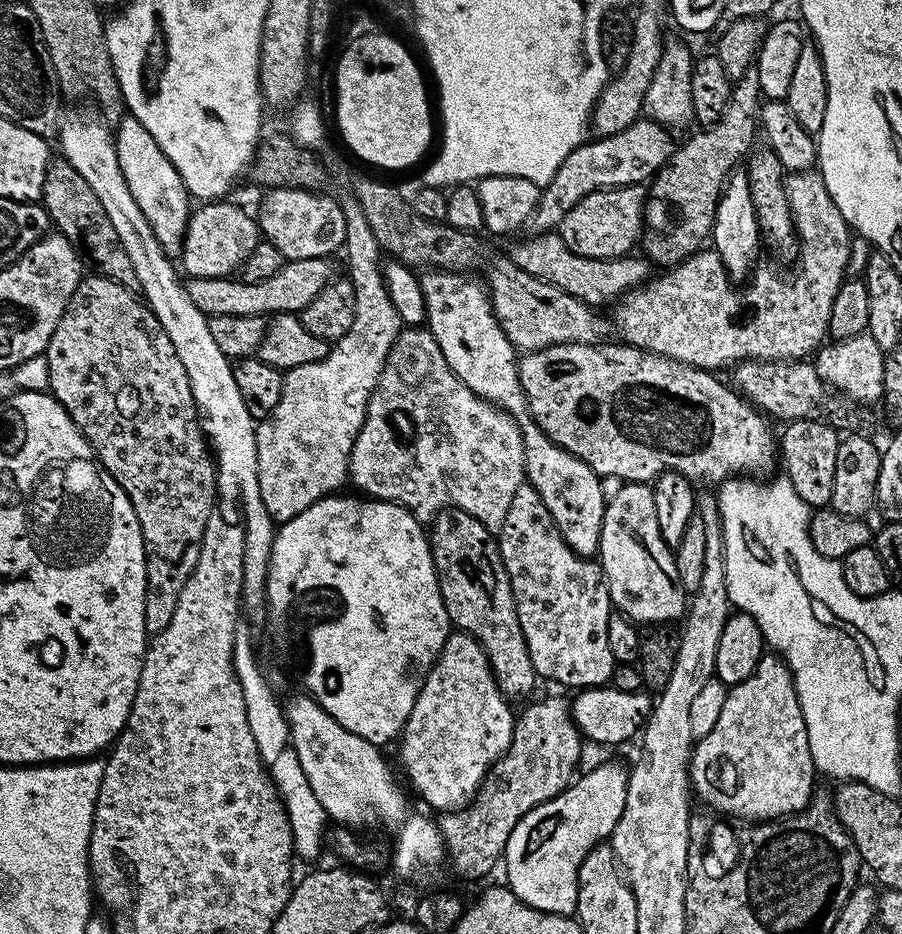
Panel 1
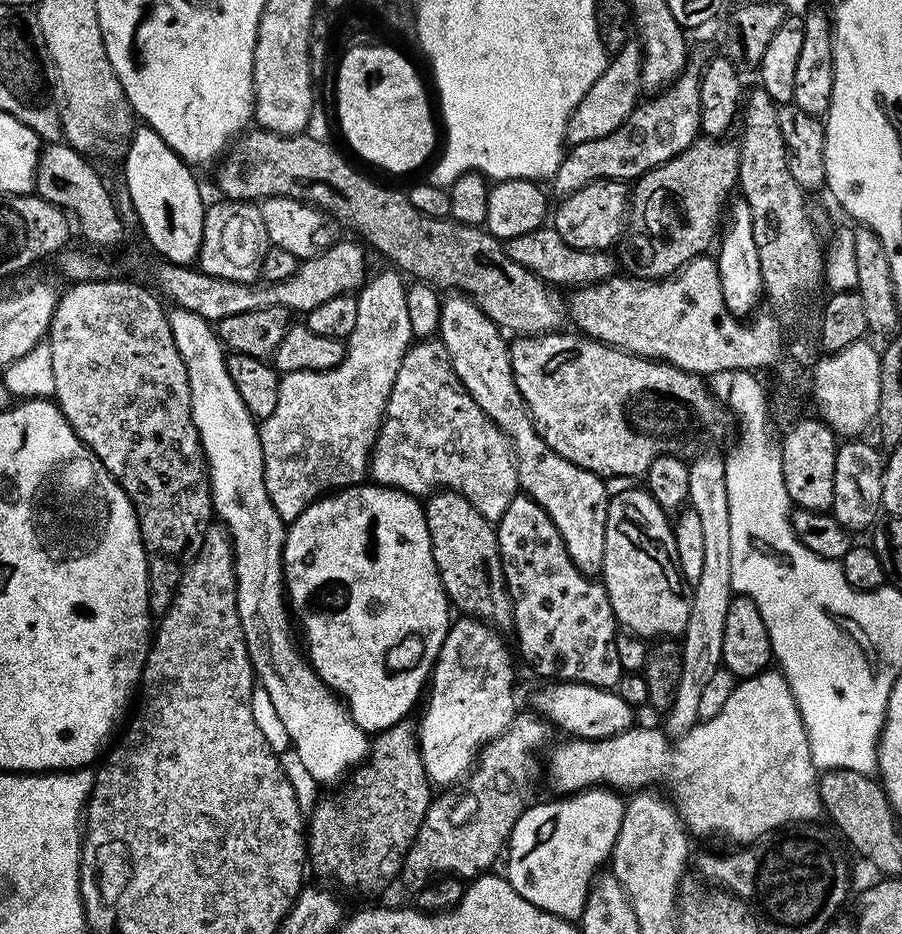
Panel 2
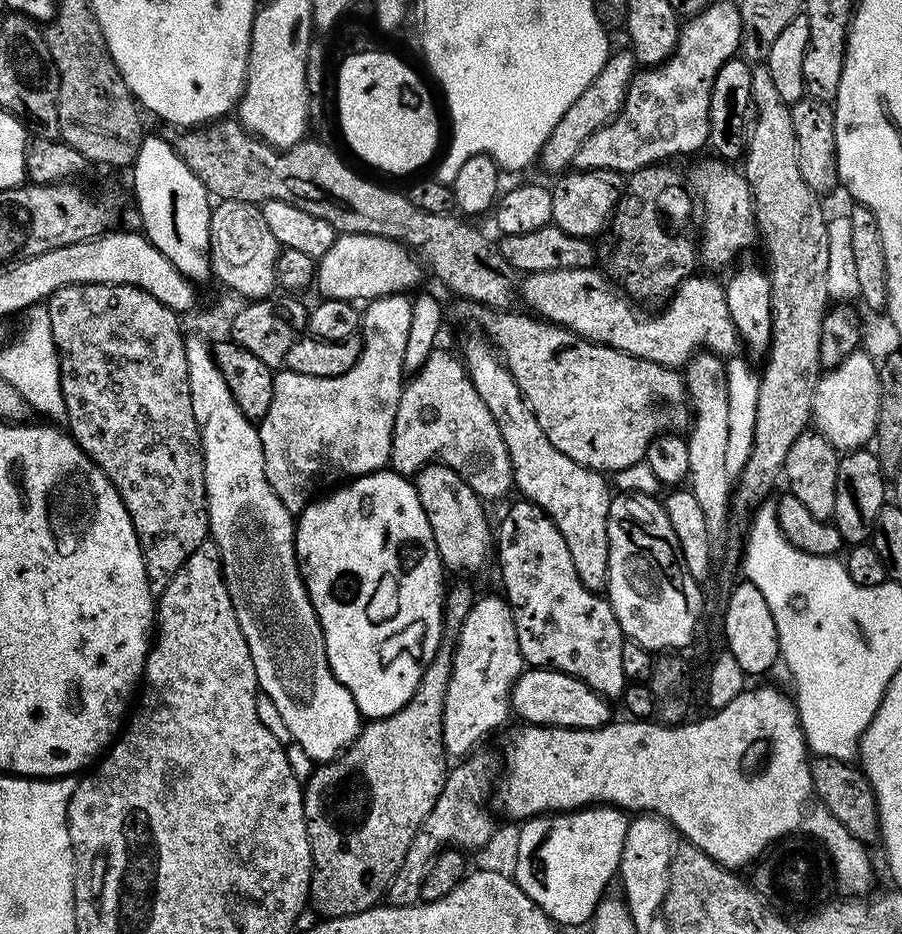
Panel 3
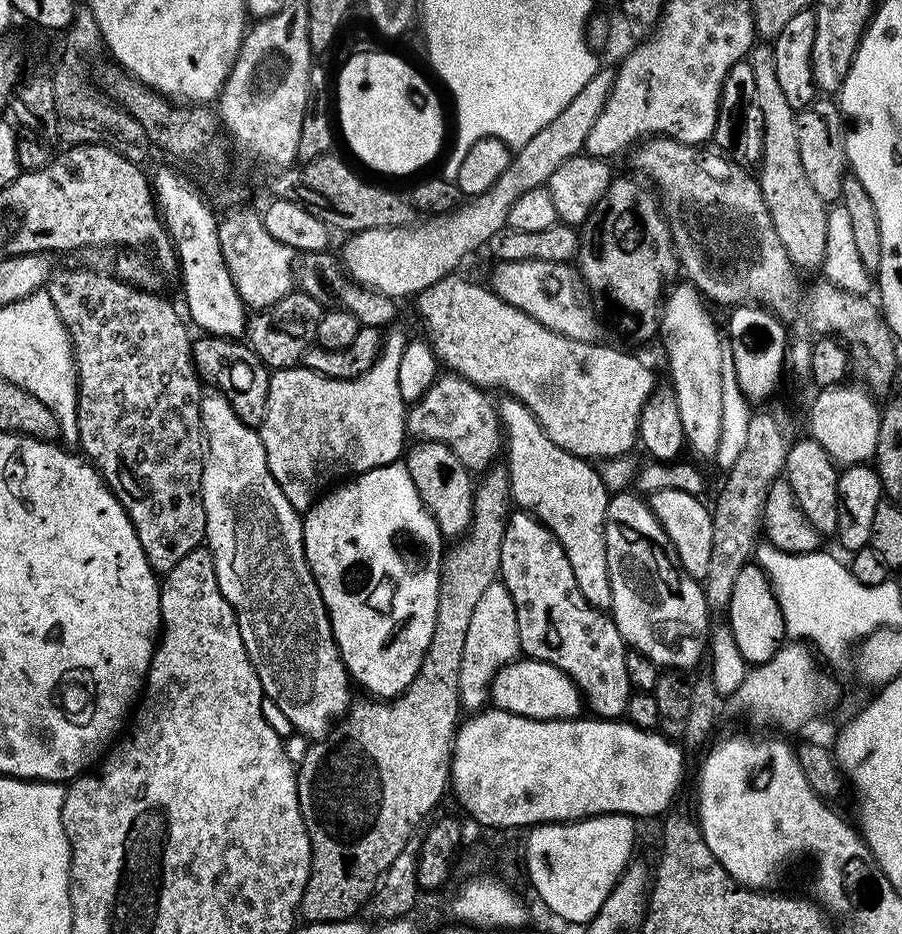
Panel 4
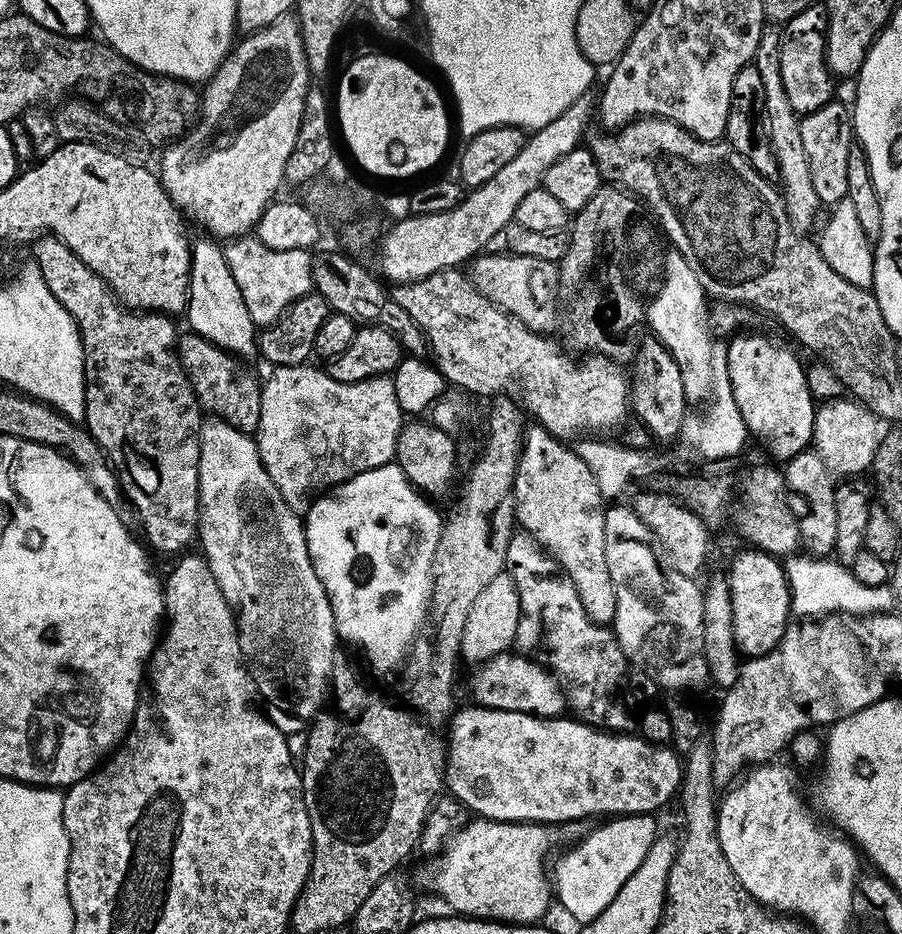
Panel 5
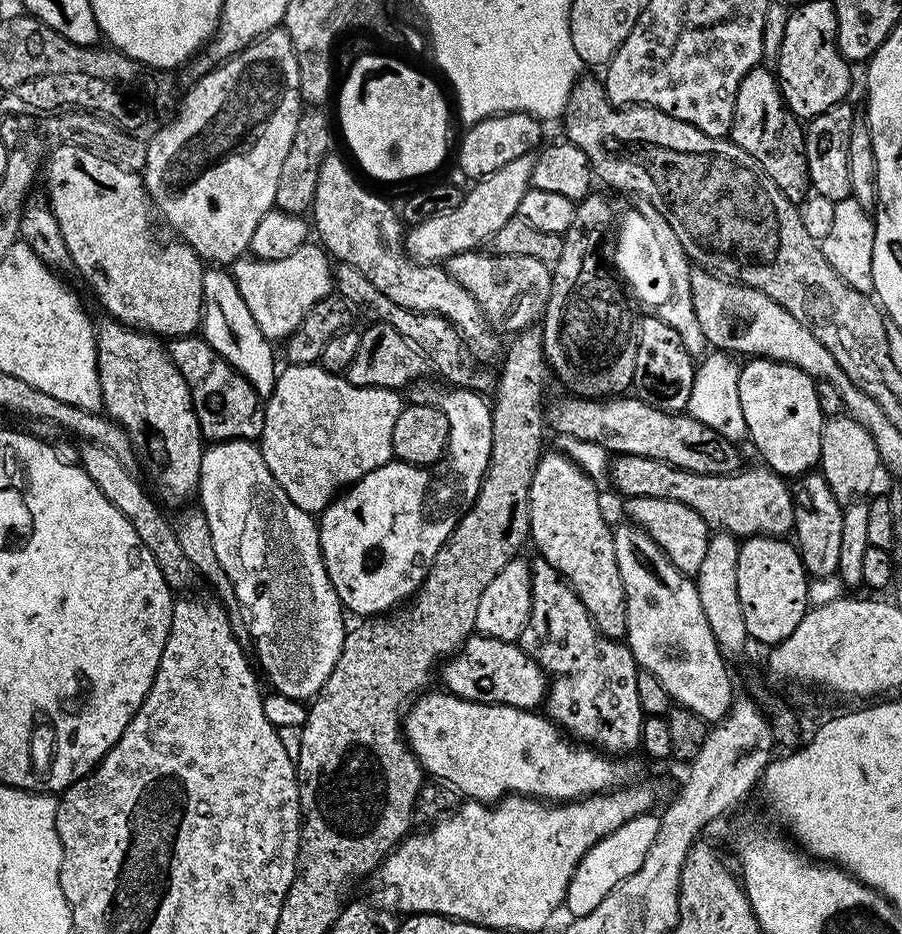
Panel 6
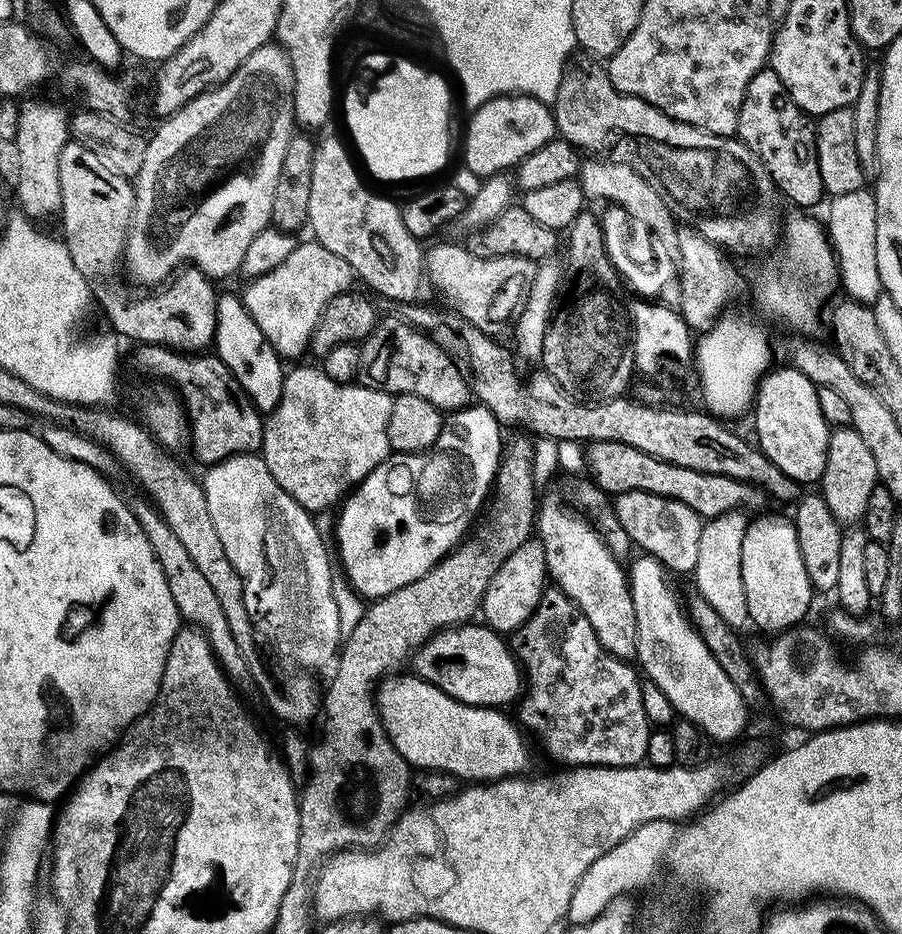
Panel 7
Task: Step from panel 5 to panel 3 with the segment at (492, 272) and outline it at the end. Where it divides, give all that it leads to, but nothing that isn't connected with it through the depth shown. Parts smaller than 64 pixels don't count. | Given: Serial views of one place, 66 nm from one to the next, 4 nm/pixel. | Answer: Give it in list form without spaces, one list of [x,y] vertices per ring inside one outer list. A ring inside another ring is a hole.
[[[559,268],[545,272],[529,272],[519,281],[518,292],[529,304],[531,311],[547,323],[558,324],[576,333],[593,344],[605,344],[619,352],[637,356],[639,360],[649,360],[655,364],[663,364],[665,368],[679,369],[687,365],[701,349],[715,352],[721,358],[735,357],[741,351],[740,336],[736,332],[734,322],[730,318],[728,301],[724,298],[724,284],[711,280],[708,276],[693,274],[682,281],[676,291],[671,293],[666,306],[657,316],[647,316],[639,312],[637,305],[603,271],[591,268]]]

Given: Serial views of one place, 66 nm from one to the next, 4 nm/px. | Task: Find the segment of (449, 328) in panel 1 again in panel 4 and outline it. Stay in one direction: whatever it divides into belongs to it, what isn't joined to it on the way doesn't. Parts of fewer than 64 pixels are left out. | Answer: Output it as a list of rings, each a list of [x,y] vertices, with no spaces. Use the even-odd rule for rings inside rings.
[[[504,398],[504,401],[499,401],[498,415],[502,436],[506,441],[506,456],[508,452],[506,469],[511,488],[511,499],[523,511],[531,512],[533,516],[537,516],[556,535],[562,550],[566,550],[566,558],[574,570],[576,580],[583,581],[587,572],[593,572],[594,575],[603,577],[608,570],[604,523],[606,522],[606,506],[610,499],[610,493],[607,486],[603,484],[603,478],[599,471],[589,461],[570,454],[566,450],[562,450],[562,446],[550,442],[542,425],[536,421],[532,411],[521,400]]]

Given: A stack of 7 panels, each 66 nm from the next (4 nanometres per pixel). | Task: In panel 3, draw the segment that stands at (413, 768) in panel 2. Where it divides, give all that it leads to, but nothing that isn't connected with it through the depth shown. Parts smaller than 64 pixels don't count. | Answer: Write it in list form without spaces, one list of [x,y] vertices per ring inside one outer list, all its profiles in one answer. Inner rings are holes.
[[[458,584],[453,589],[447,591],[444,601],[444,627],[443,635],[438,651],[435,652],[434,658],[428,664],[423,672],[423,682],[421,689],[416,691],[410,698],[410,702],[406,706],[402,706],[402,710],[398,710],[394,714],[390,714],[381,720],[367,721],[361,727],[360,733],[356,735],[356,740],[349,748],[344,749],[334,760],[321,763],[319,766],[313,767],[311,776],[308,777],[303,785],[304,789],[304,813],[306,814],[306,830],[310,838],[310,846],[312,847],[312,887],[310,889],[311,907],[316,907],[321,917],[331,918],[334,916],[349,916],[350,914],[358,914],[365,912],[371,908],[377,907],[385,899],[390,882],[394,878],[394,874],[398,874],[398,866],[402,866],[402,858],[406,858],[406,850],[410,850],[410,842],[414,842],[414,834],[418,834],[418,826],[422,826],[422,822],[426,818],[426,814],[430,814],[430,810],[434,810],[434,802],[438,798],[438,794],[444,785],[445,773],[432,772],[432,760],[445,759],[444,751],[444,708],[445,696],[448,693],[449,678],[452,673],[453,666],[453,650],[456,641],[456,633],[459,632],[462,622],[465,621],[472,606],[476,601],[475,595],[472,596],[471,588],[466,584]]]

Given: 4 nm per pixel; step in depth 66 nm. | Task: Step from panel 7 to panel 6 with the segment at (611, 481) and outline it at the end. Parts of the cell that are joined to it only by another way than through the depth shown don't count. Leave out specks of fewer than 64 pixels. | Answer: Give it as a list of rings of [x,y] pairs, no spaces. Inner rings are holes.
[[[617,455],[610,468],[610,479],[616,483],[621,497],[645,496],[646,498],[666,498],[670,502],[682,502],[682,506],[690,506],[699,516],[708,523],[709,529],[723,530],[732,533],[737,538],[750,536],[775,536],[784,538],[793,531],[796,522],[796,509],[792,502],[792,490],[789,481],[776,473],[773,468],[741,467],[739,470],[726,474],[698,474],[685,468],[675,468],[654,458],[641,456]]]

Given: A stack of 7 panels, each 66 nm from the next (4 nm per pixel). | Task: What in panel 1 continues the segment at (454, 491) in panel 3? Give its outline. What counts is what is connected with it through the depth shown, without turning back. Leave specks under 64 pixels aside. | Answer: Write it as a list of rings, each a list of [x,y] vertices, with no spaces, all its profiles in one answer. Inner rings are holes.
[[[445,510],[431,521],[430,543],[432,561],[449,621],[459,631],[469,632],[480,643],[488,656],[496,685],[502,695],[506,698],[531,697],[538,677],[534,662],[530,662],[530,650],[518,622],[516,599],[493,529],[465,512]]]

